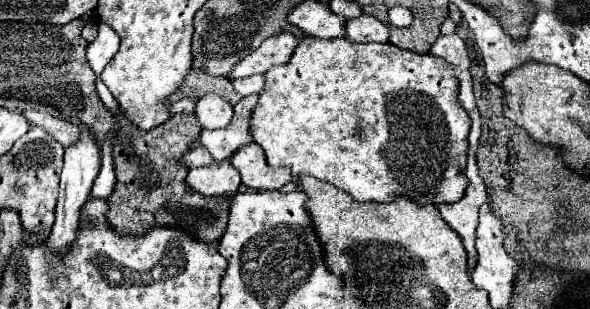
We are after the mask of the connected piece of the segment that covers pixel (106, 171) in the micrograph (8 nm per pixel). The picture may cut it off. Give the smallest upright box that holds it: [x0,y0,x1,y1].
[90,161,116,199]

